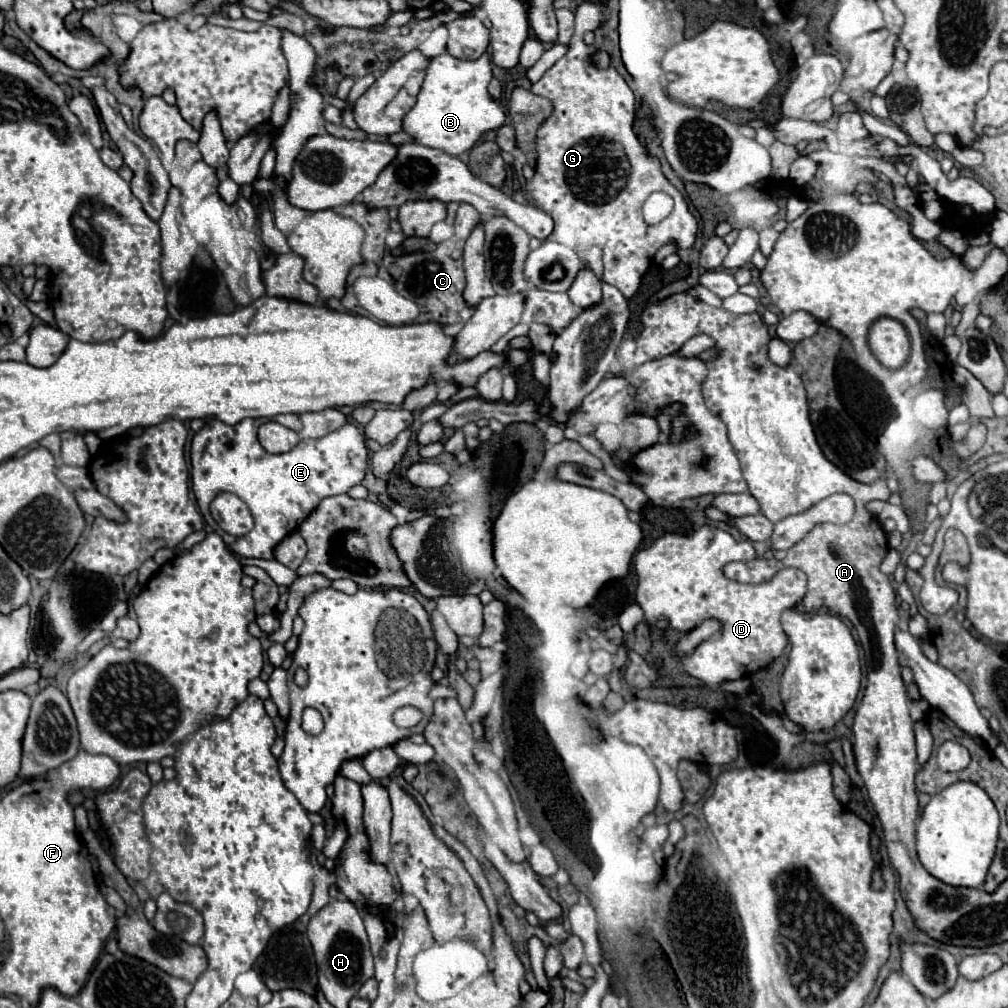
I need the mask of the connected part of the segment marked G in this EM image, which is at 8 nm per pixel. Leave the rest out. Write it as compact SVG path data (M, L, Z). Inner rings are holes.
M583 2L575 12L575 34L569 42L569 52L561 60L557 60L537 84L531 86L533 94L551 100L553 112L537 130L537 170L535 176L527 180L527 194L539 210L547 212L553 218L555 230L551 234L551 240L571 248L599 244L603 248L605 264L603 280L615 286L625 298L633 298L639 292L643 274L647 272L655 252L669 240L675 240L679 248L691 248L695 244L699 224L697 218L691 214L687 200L661 172L659 158L653 156L647 150L645 142L641 142L635 134L633 122L637 110L635 94L629 88L629 84L613 66L607 70L597 70L589 62L589 54L593 52L593 48L583 42L583 34L587 30L595 30L597 26L601 26L605 18L607 12L603 4ZM657 190L667 192L675 200L675 208L663 222L649 226L643 220L641 208L647 196Z

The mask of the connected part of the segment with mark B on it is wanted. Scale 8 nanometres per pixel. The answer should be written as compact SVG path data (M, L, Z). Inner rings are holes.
M447 52L433 58L427 66L417 104L403 118L403 132L407 132L413 142L445 150L453 156L469 152L485 132L505 124L503 108L487 92L491 78L493 74L487 54L477 60L459 60Z

